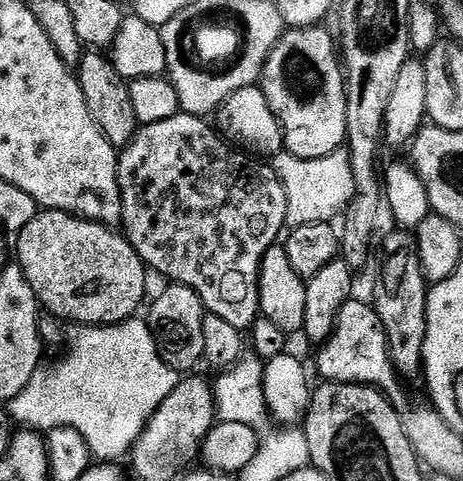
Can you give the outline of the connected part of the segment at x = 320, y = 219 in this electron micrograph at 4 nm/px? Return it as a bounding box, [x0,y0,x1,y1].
[279,148,356,226]

